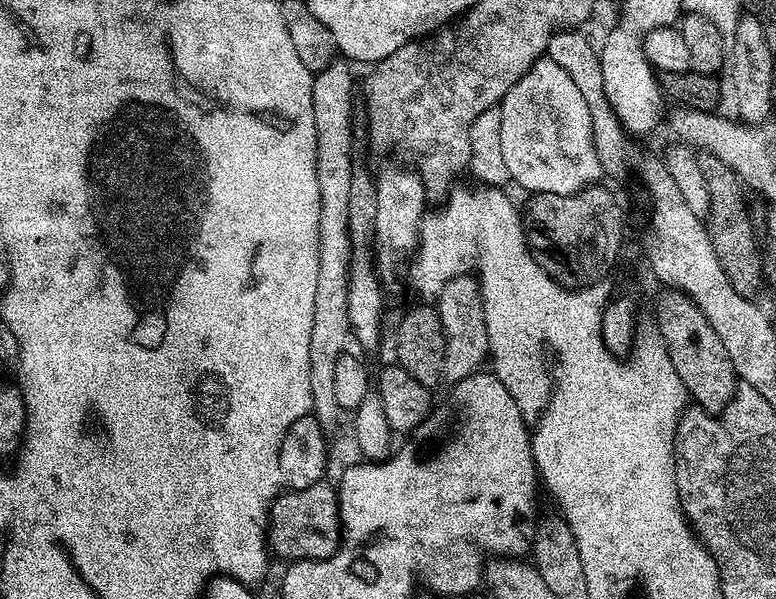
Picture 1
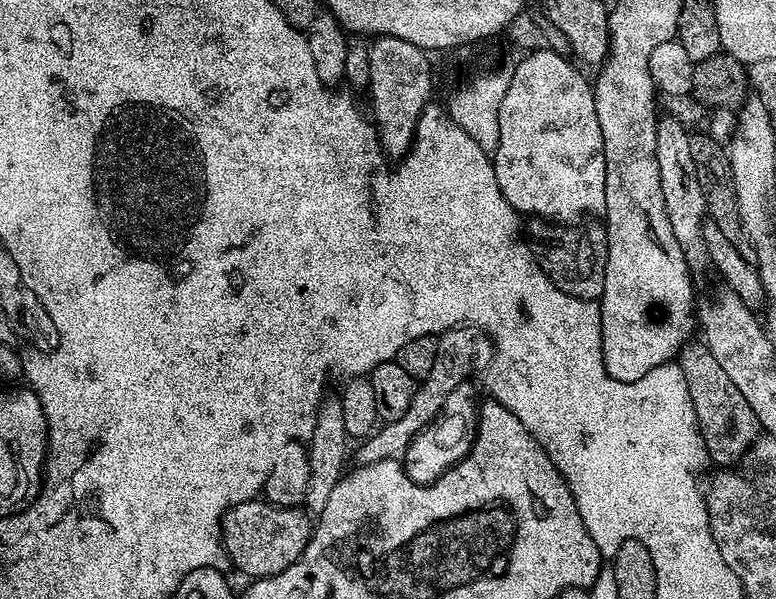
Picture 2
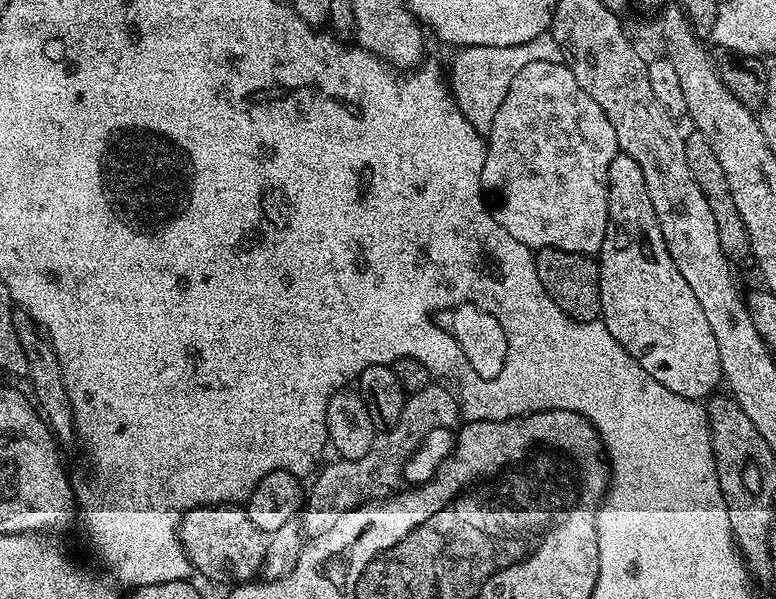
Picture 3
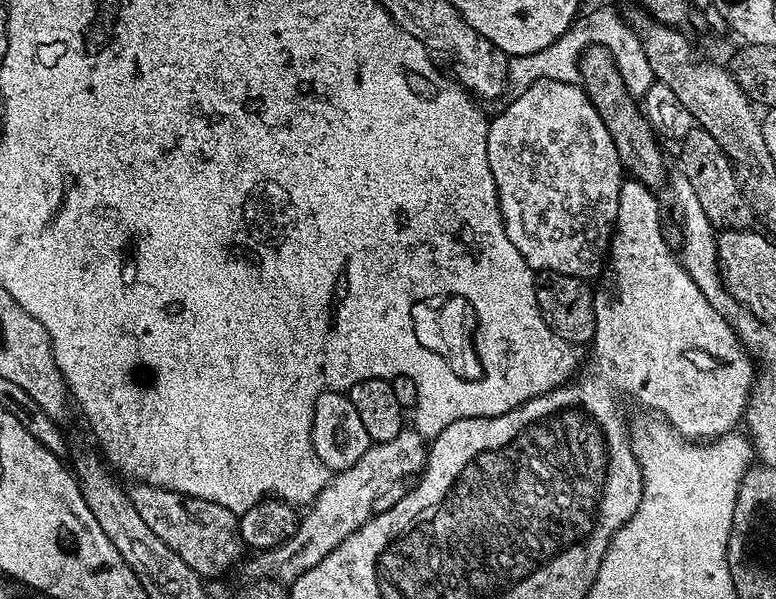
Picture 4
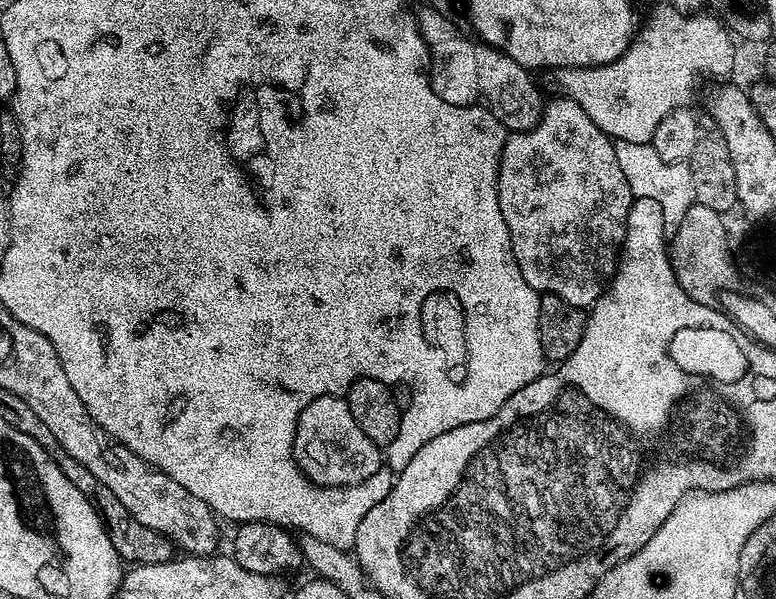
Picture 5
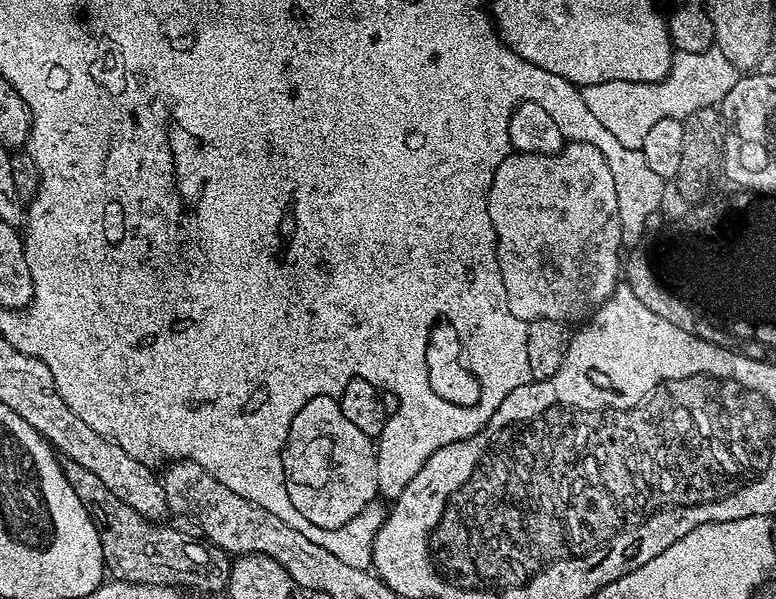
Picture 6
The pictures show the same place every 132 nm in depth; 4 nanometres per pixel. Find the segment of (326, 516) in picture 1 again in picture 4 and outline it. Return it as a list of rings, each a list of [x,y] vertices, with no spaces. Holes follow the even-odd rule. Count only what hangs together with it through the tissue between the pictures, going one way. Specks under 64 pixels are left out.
[[[133,483],[130,495],[134,510],[144,519],[146,526],[190,566],[202,578],[220,576],[232,568],[232,563],[240,556],[242,541],[237,513],[226,510],[218,502],[206,502],[202,498],[183,496],[181,492],[155,488],[149,484]]]

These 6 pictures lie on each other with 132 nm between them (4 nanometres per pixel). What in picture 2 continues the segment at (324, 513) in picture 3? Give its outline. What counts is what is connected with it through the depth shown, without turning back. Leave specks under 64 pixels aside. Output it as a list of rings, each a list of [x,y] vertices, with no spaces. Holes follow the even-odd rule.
[[[467,327],[449,328],[436,340],[436,357],[434,358],[434,370],[426,374],[426,378],[419,381],[416,393],[410,402],[410,410],[402,414],[402,418],[389,420],[375,434],[367,437],[360,449],[355,449],[361,465],[373,464],[379,460],[394,460],[403,457],[411,440],[414,439],[429,423],[435,420],[445,411],[448,403],[447,395],[459,383],[467,381],[472,375],[472,336],[473,333]]]

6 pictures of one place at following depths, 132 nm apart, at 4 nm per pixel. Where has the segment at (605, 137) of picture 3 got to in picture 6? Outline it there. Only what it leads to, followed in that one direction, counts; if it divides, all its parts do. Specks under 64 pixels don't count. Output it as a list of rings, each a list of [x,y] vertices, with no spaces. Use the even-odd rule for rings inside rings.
[[[573,140],[565,143],[562,151],[549,156],[513,151],[504,159],[502,166],[494,170],[494,182],[490,182],[490,194],[488,195],[488,213],[496,235],[496,257],[502,274],[502,286],[506,286],[506,302],[510,302],[510,314],[514,314],[517,320],[527,322],[554,318],[565,322],[573,322],[572,320],[580,322],[591,316],[597,308],[602,307],[616,289],[622,276],[620,248],[622,249],[624,239],[622,238],[622,225],[618,218],[618,193],[614,191],[614,174],[610,174],[610,166],[606,166],[606,158],[602,158],[602,150],[586,142]]]

